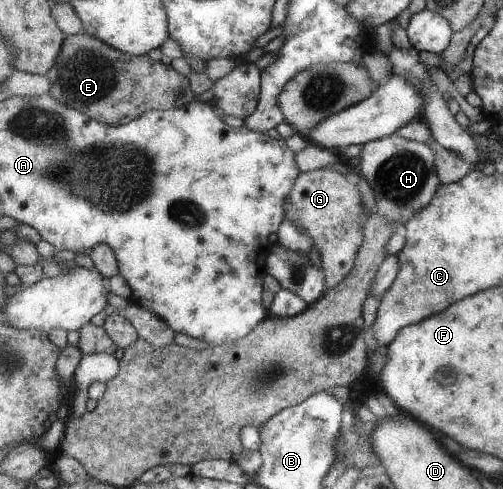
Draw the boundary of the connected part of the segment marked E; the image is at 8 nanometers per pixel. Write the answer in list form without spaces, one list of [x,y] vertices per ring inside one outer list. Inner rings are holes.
[[[74,34],[68,37],[59,62],[52,67],[47,76],[52,81],[52,89],[49,92],[60,100],[60,103],[66,103],[68,107],[84,112],[90,119],[114,126],[130,123],[147,111],[180,109],[192,103],[195,97],[189,77],[178,73],[171,64],[151,59],[147,54],[133,56],[118,51],[104,40],[88,34]]]

